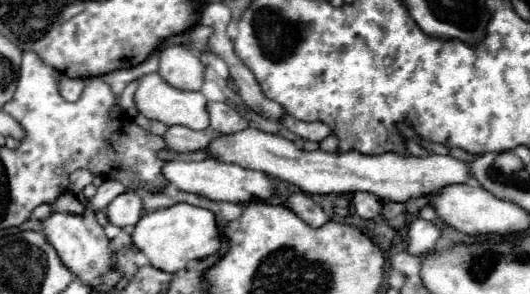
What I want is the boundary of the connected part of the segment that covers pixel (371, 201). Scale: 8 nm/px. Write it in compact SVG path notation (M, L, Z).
M355 192L351 204L355 208L355 214L361 216L363 220L375 220L381 214L381 208L383 208L381 198L377 198L369 192Z

